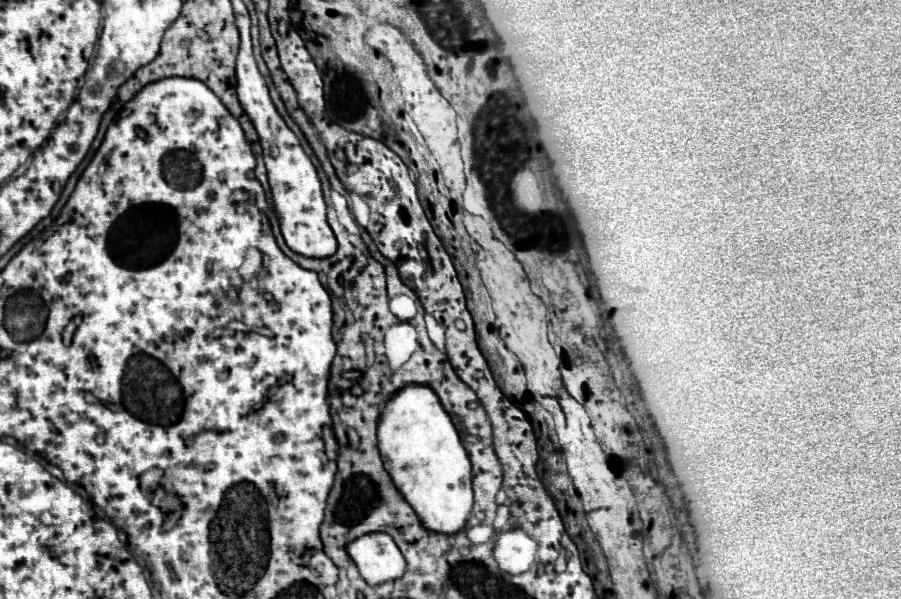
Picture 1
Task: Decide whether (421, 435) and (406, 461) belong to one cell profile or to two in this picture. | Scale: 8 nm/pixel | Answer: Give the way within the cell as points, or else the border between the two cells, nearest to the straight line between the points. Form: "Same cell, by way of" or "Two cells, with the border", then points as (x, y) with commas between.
Same cell, by way of (415, 448)

